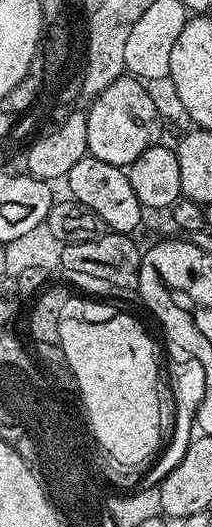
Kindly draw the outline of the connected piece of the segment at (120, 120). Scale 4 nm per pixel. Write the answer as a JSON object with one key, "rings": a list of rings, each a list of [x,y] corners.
{"rings":[[[122,74],[107,90],[100,92],[87,108],[87,146],[88,155],[103,162],[111,162],[117,168],[125,168],[143,150],[158,143],[161,137],[161,116],[157,104],[140,79]]]}

